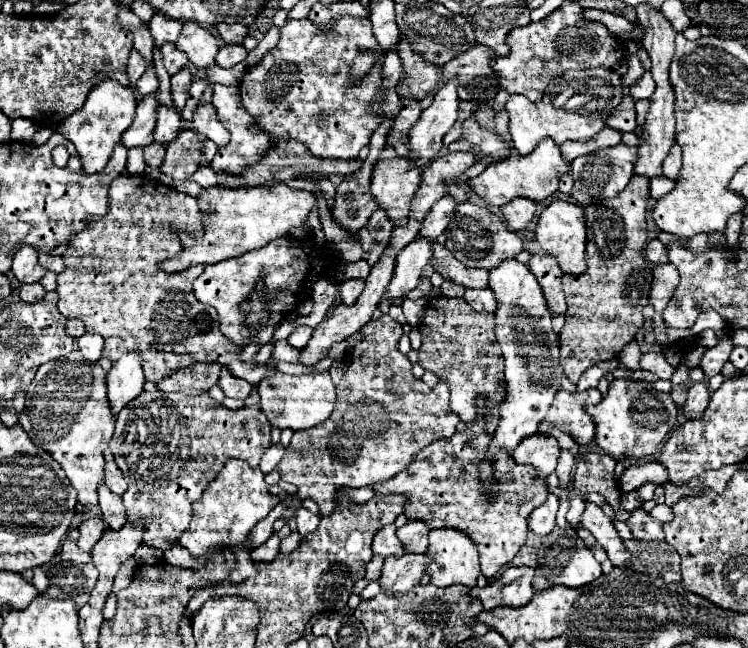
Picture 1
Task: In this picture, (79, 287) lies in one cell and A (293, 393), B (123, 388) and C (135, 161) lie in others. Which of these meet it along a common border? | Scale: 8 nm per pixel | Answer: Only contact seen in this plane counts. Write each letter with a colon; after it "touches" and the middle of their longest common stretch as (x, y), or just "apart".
A: touches (264, 376)
B: touches (141, 360)
C: touches (136, 175)

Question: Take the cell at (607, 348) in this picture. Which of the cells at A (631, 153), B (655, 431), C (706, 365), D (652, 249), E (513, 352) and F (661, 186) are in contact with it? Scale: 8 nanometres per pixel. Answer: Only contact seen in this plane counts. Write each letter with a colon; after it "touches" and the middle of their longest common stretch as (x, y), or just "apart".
A: touches (613, 197)
B: apart
C: apart
D: touches (646, 256)
E: touches (559, 355)
F: touches (649, 191)

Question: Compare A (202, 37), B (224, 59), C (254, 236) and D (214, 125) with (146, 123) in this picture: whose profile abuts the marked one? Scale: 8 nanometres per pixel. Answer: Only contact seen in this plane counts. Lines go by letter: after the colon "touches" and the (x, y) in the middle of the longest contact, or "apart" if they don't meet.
A: apart
B: apart
C: apart
D: apart

